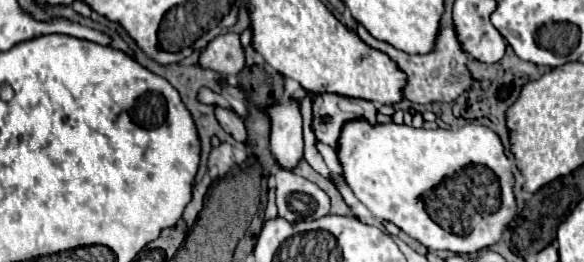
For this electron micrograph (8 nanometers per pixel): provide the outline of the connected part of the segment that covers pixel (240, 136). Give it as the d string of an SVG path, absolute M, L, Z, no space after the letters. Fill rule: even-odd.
M217 107L215 109L215 115L217 115L217 121L221 123L221 127L239 143L247 143L247 129L245 129L245 123L233 113L233 111L227 111L227 109L221 109Z

